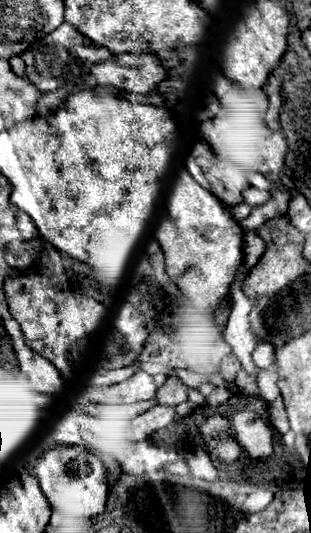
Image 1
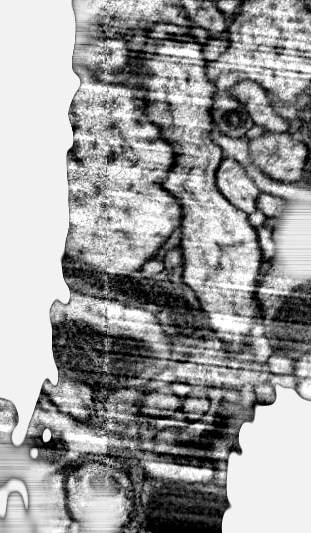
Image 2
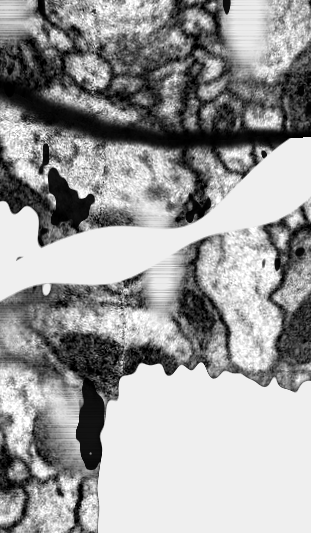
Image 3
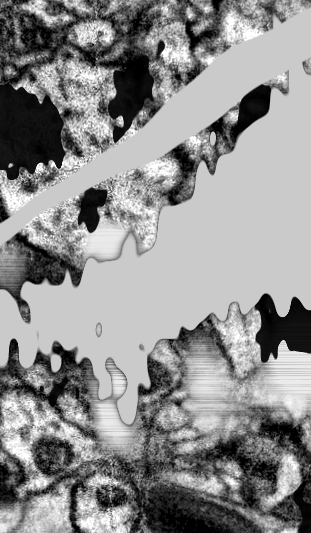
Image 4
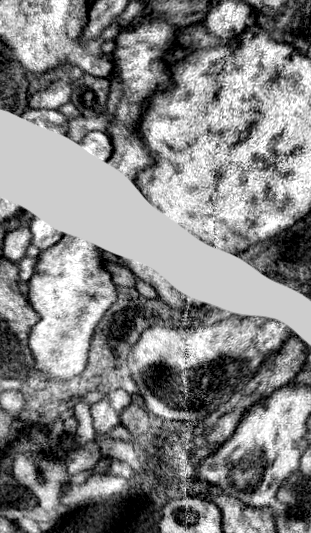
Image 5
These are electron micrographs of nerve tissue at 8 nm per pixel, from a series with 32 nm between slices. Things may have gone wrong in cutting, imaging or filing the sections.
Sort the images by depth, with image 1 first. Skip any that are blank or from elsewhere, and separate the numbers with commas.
1, 2, 4, 5, 3

